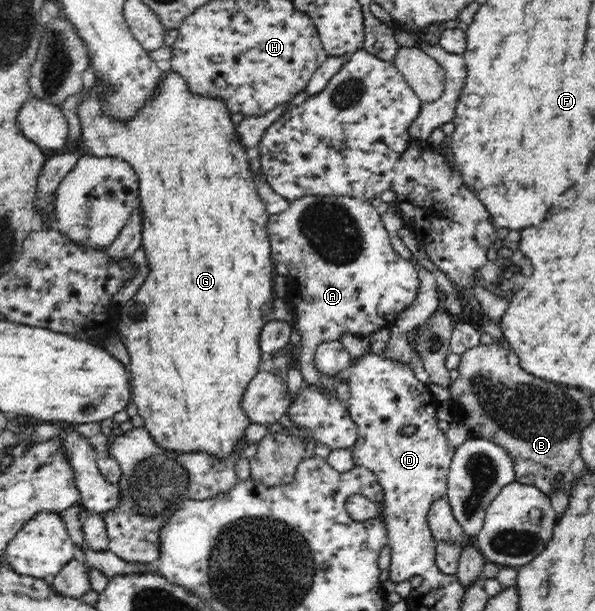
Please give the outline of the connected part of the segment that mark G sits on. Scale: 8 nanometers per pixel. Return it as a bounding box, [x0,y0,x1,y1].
[76,65,293,457]

